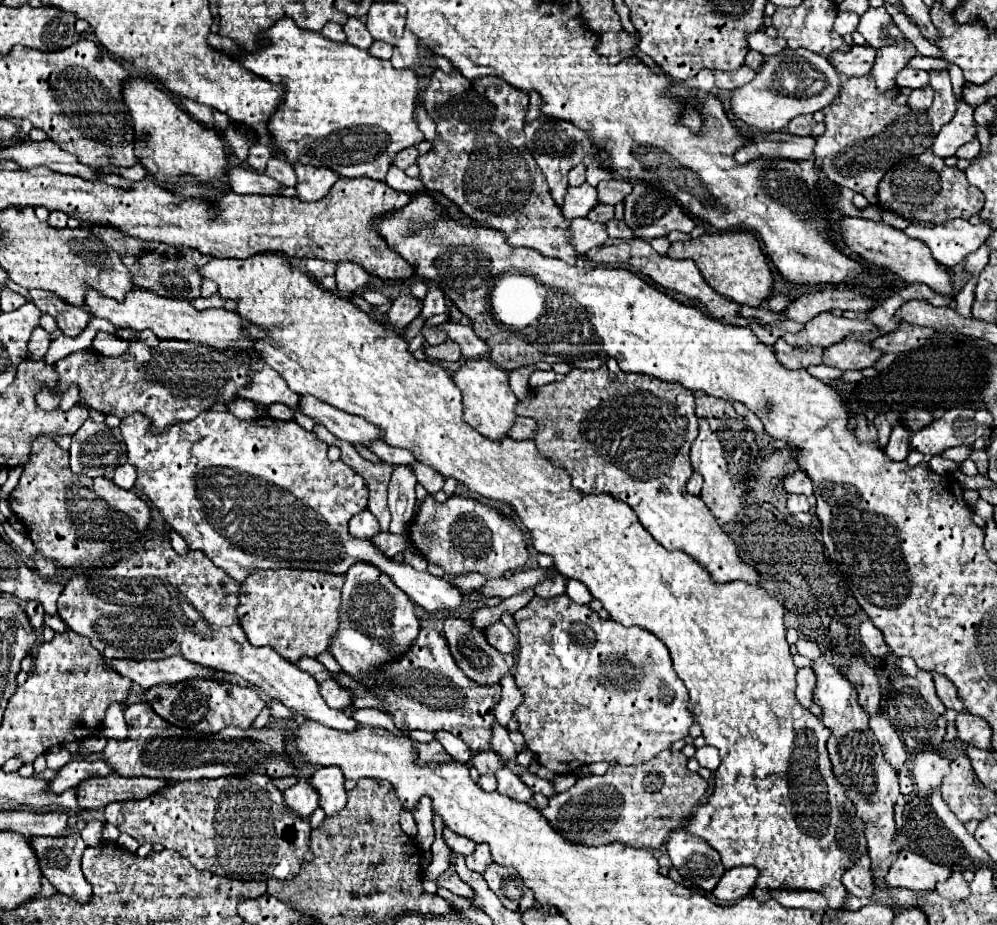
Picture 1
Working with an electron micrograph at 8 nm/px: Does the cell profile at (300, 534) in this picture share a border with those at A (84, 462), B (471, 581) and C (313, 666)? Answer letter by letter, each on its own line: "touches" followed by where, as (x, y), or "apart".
A: touches (124, 442)
B: touches (454, 585)
C: apart

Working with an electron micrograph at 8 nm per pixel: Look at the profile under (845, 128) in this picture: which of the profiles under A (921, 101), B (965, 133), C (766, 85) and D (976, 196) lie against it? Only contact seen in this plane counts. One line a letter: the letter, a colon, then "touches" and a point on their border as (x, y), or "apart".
A: touches (929, 106)
B: touches (944, 125)
C: touches (836, 95)
D: touches (895, 166)

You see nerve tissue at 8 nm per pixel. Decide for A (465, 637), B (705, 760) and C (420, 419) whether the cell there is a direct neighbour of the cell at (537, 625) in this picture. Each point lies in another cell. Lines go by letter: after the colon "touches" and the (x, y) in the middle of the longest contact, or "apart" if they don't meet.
A: touches (514, 663)
B: apart
C: touches (669, 657)

